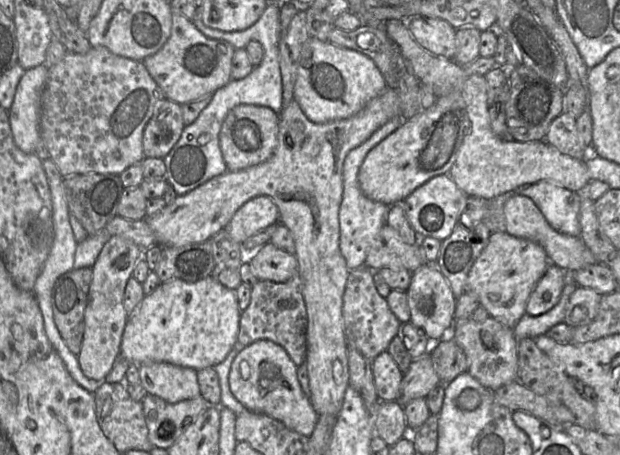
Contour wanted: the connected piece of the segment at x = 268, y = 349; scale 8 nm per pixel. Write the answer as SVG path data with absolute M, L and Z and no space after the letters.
M261 339L243 347L237 354L231 365L229 386L234 397L246 409L266 414L289 429L310 437L319 415L300 385L297 369L284 347Z

